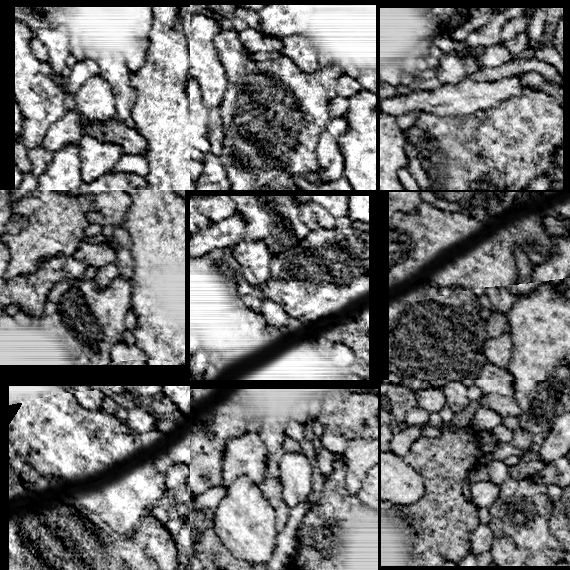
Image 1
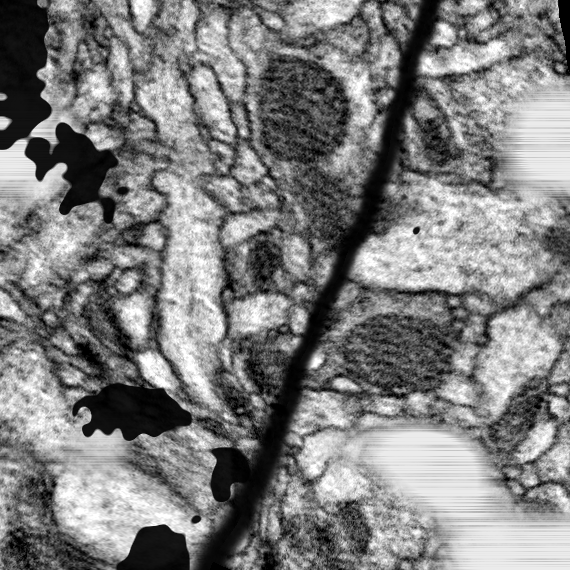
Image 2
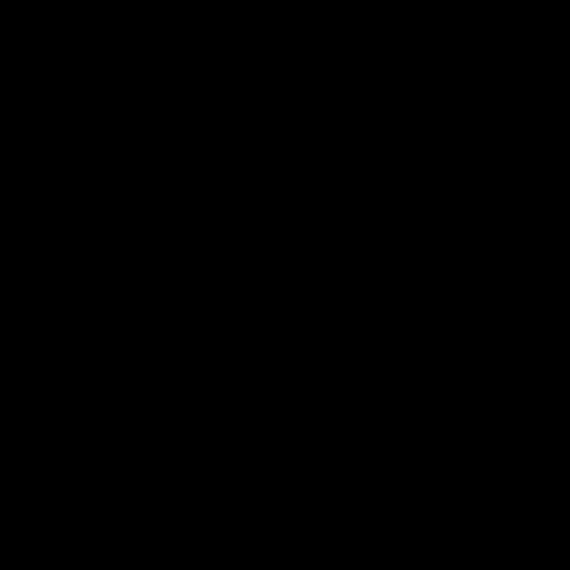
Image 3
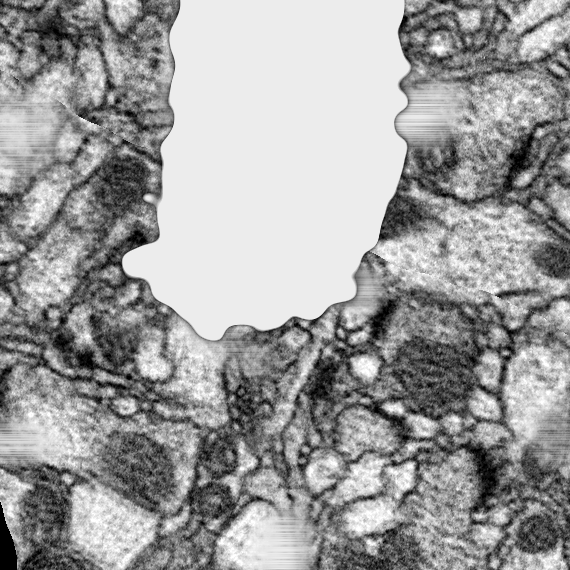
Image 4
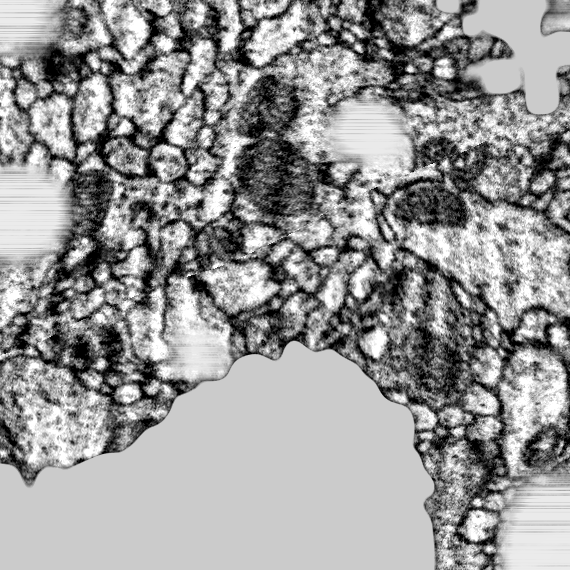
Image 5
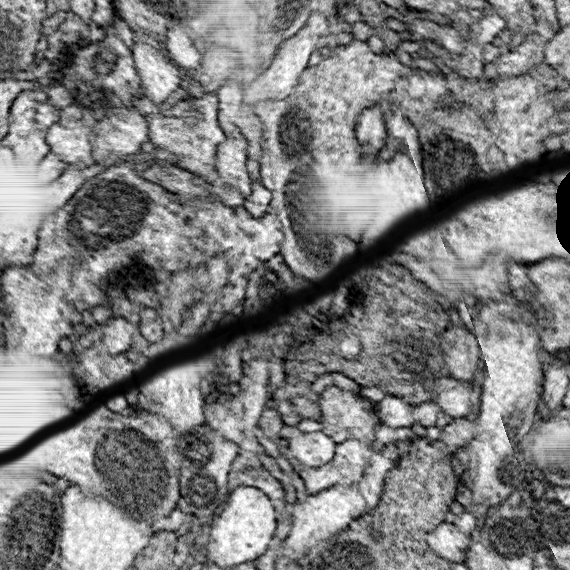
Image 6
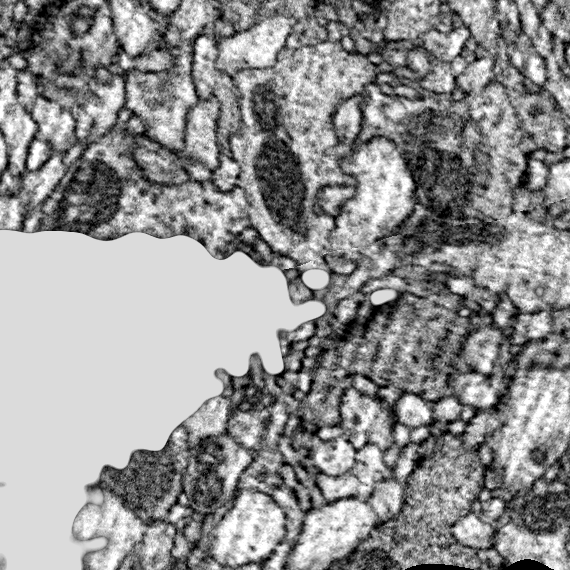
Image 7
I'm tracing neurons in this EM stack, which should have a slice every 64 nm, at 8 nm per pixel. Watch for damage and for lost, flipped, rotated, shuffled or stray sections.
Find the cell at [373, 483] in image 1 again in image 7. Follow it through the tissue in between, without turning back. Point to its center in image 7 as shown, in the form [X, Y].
[333, 533]

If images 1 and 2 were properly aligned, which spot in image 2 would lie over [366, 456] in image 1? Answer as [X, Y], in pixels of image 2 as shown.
[325, 447]

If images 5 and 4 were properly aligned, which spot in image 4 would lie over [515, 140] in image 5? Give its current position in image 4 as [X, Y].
[486, 137]

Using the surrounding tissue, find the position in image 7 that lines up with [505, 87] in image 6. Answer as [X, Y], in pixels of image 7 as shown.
[478, 95]

